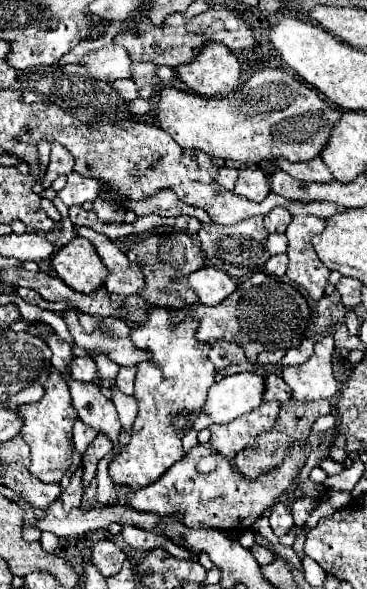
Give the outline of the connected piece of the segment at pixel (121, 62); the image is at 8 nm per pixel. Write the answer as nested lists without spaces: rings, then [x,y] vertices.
[[[115,42],[89,52],[87,56],[83,56],[79,64],[85,66],[89,74],[101,82],[113,82],[117,78],[131,78],[131,60],[127,52],[123,52],[123,48],[119,48],[119,44]]]

